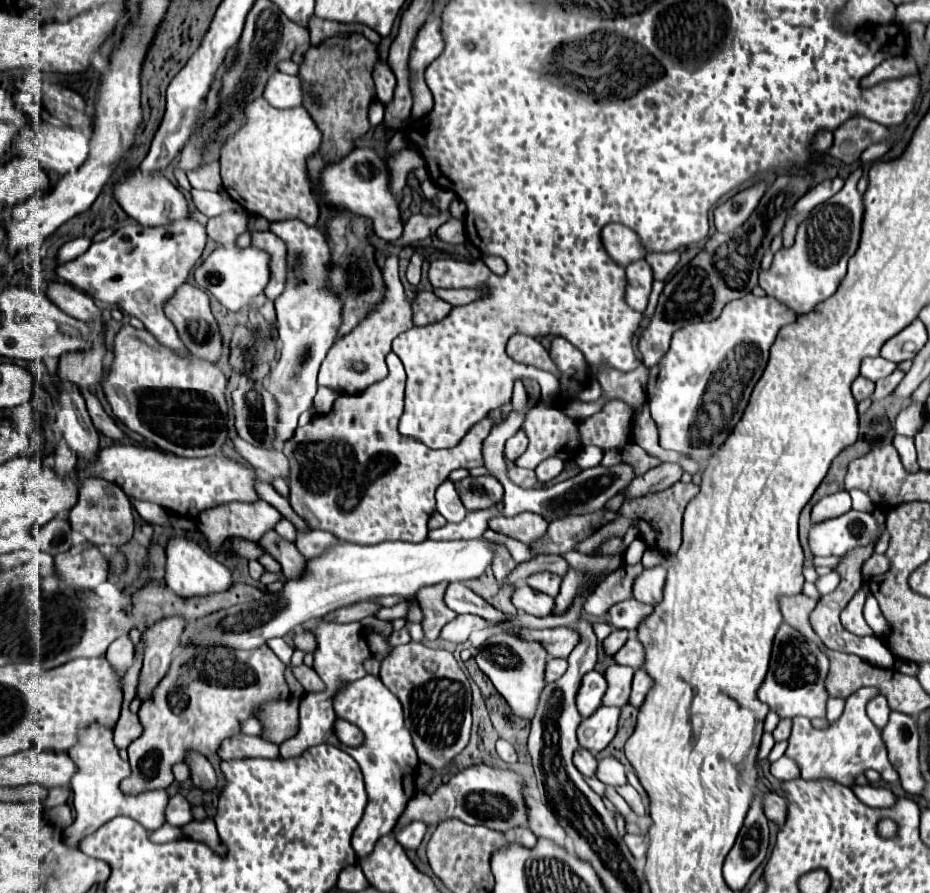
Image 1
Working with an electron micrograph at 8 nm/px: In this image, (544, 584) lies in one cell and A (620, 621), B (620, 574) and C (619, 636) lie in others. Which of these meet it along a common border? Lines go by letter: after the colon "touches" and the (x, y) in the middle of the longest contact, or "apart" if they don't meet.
A: apart
B: apart
C: apart

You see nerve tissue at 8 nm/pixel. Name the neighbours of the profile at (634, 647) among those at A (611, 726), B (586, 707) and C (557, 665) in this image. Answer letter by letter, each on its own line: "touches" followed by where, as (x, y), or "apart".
A: apart
B: apart
C: apart

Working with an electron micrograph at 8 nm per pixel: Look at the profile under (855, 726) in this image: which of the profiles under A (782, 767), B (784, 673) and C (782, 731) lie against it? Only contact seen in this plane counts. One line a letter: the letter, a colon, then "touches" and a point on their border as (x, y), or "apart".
A: touches (795, 762)
B: touches (801, 715)
C: touches (791, 729)

